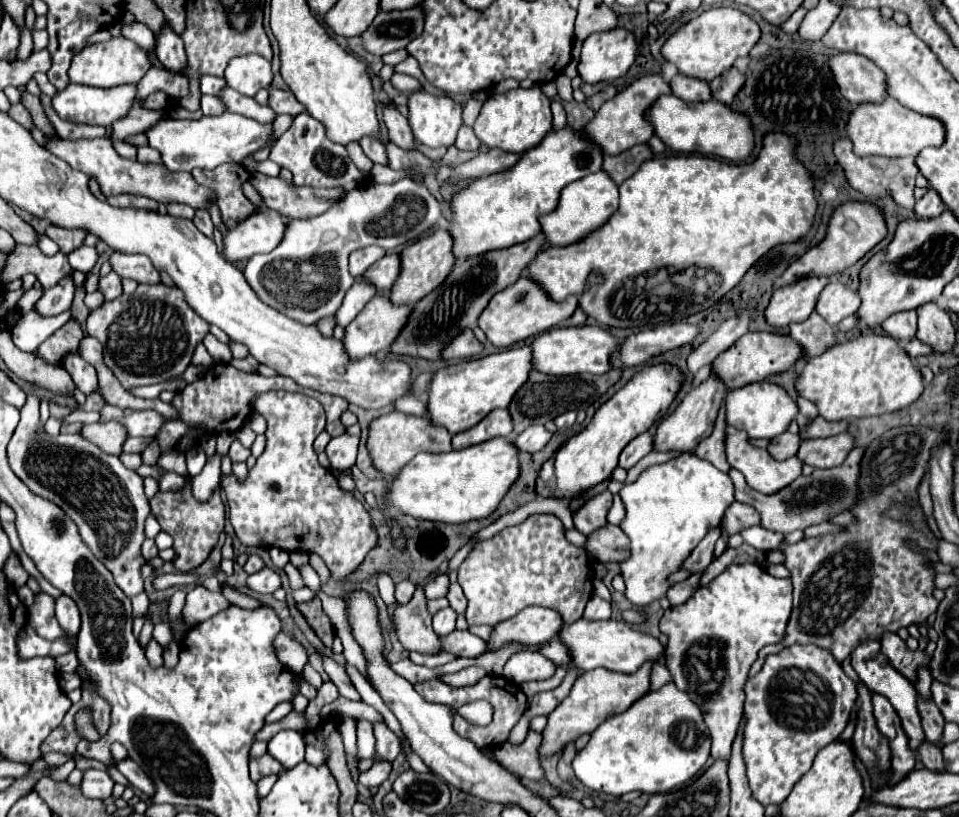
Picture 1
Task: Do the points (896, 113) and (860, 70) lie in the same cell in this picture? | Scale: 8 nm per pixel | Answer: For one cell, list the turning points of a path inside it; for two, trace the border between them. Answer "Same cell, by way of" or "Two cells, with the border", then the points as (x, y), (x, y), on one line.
Two cells, with the border (855, 106), (860, 106), (866, 103), (883, 103), (889, 96)

